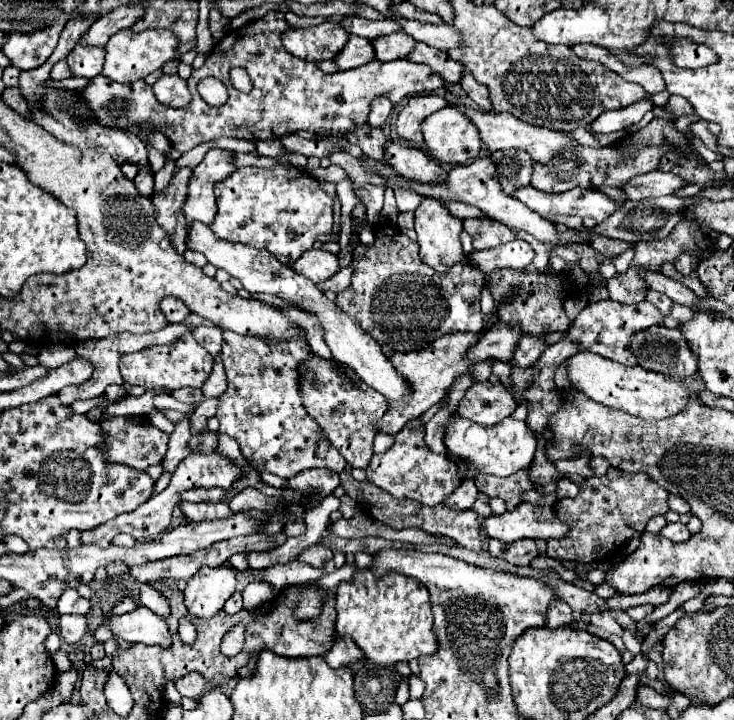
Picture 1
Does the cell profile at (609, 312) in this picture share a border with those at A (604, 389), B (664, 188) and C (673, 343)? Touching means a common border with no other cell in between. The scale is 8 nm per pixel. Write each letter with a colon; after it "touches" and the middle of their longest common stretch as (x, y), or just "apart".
A: touches (608, 358)
B: apart
C: touches (636, 332)

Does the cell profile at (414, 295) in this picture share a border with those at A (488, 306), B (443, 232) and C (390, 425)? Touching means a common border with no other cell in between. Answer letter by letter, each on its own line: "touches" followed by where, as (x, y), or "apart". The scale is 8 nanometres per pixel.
A: touches (480, 302)
B: touches (432, 266)
C: touches (442, 336)

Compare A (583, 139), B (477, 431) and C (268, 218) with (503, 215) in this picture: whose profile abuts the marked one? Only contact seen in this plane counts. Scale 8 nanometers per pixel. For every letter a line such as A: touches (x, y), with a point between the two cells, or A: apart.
A: apart
B: apart
C: apart

